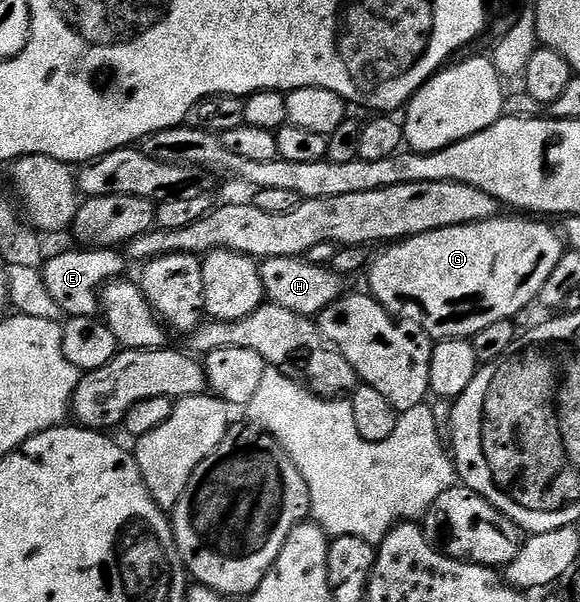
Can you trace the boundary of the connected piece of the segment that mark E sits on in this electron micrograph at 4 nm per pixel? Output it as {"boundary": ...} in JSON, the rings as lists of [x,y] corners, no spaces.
{"boundary":[[[76,248],[77,250],[65,250],[62,254],[57,254],[44,259],[43,273],[47,292],[51,294],[51,299],[59,306],[65,316],[69,318],[95,318],[98,317],[101,308],[101,290],[108,282],[116,282],[122,277],[125,270],[127,258],[120,249],[117,248]]]}

